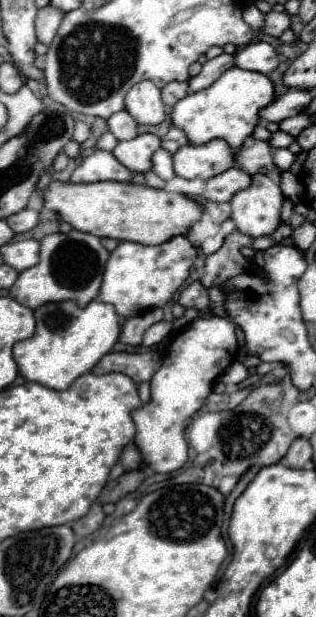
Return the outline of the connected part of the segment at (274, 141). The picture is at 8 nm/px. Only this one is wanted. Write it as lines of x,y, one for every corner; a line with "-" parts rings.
277,131
277,133
273,133
273,135
271,135
269,145
271,145
271,147
275,147
275,149
279,149
279,147
289,147
293,141
295,141
295,139
293,139
293,137
289,137
287,133

